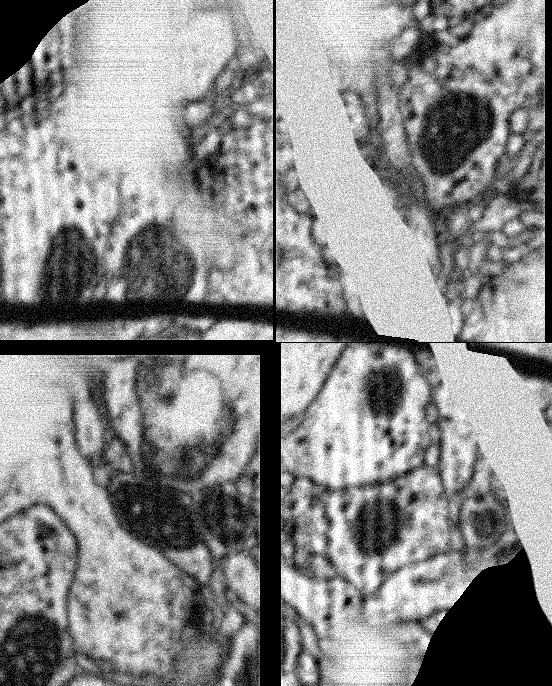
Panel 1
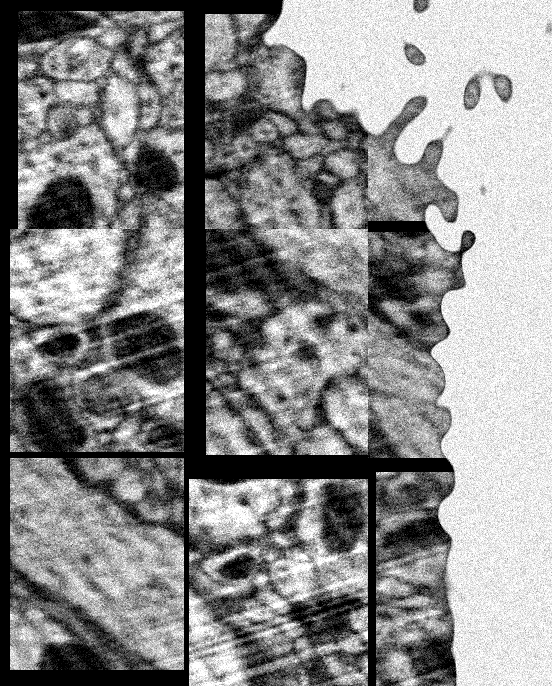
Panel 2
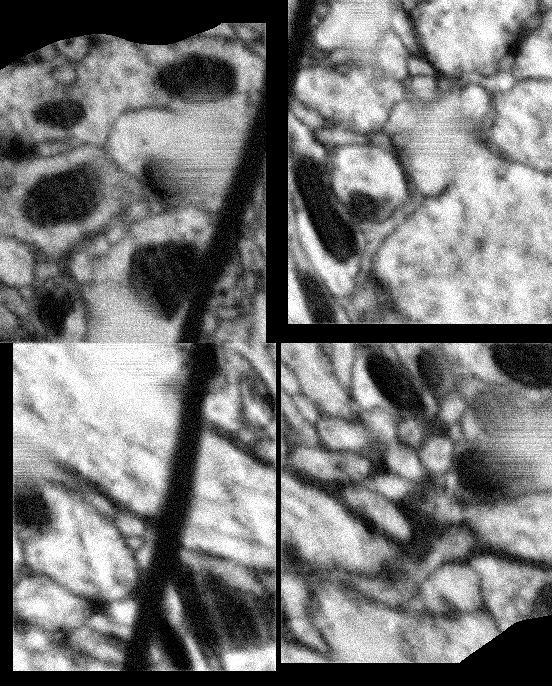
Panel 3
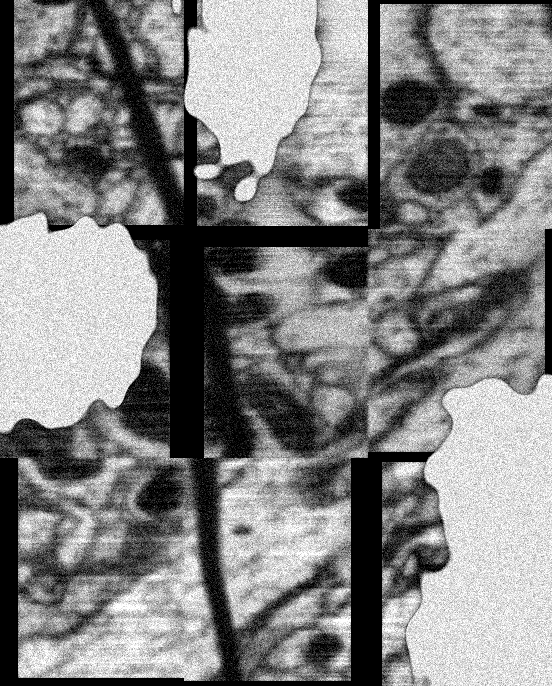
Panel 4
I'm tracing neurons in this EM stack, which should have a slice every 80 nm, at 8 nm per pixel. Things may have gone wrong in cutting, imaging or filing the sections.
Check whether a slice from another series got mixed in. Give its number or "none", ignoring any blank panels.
1

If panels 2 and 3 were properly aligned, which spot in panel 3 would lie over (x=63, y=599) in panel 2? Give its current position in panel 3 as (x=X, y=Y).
(x=86, y=478)

